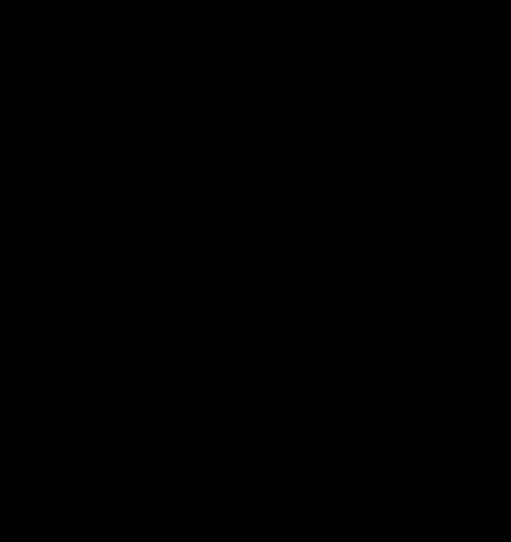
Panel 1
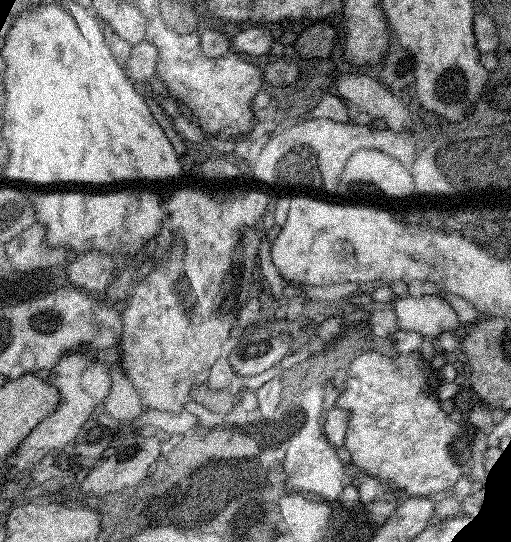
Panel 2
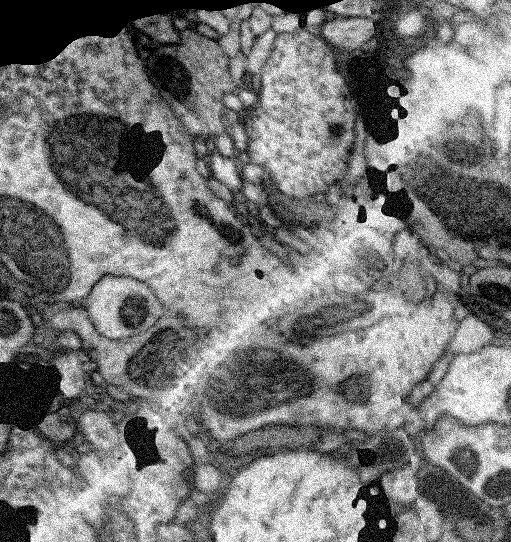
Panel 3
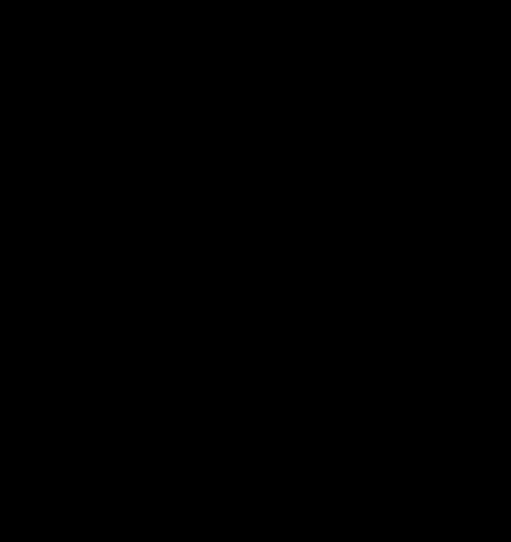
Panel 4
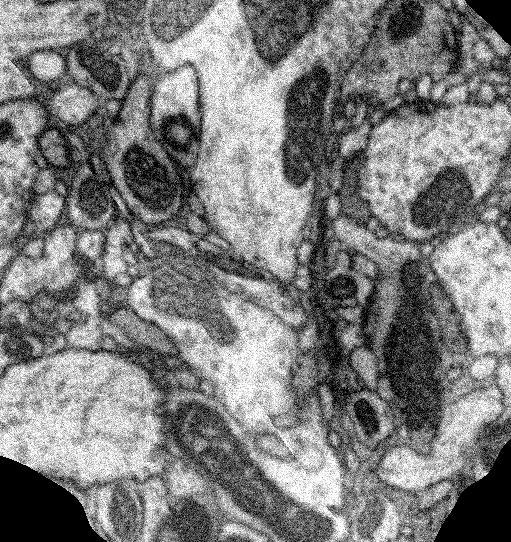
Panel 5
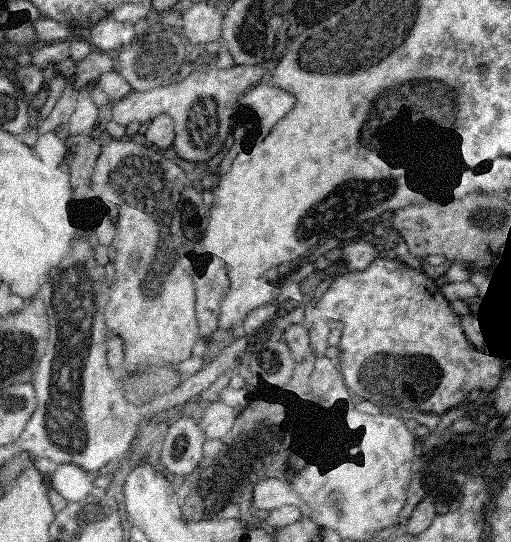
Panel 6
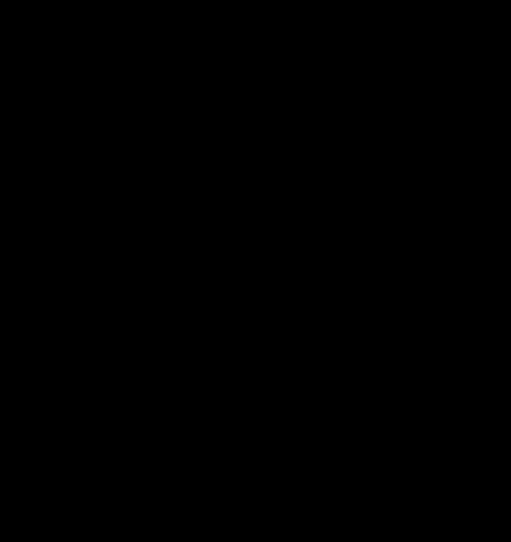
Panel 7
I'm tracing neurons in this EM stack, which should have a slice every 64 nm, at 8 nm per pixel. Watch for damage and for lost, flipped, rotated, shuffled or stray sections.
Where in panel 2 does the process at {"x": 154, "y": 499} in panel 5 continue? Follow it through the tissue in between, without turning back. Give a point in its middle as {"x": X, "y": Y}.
{"x": 29, "y": 252}

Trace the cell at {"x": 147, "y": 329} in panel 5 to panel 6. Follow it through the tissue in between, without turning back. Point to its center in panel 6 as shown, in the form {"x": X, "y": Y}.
{"x": 84, "y": 151}

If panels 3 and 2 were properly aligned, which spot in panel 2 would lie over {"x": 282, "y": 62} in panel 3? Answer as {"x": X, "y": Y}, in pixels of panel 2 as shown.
{"x": 445, "y": 448}

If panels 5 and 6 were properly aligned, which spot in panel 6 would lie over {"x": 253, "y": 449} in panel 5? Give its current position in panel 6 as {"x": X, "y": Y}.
{"x": 97, "y": 347}

